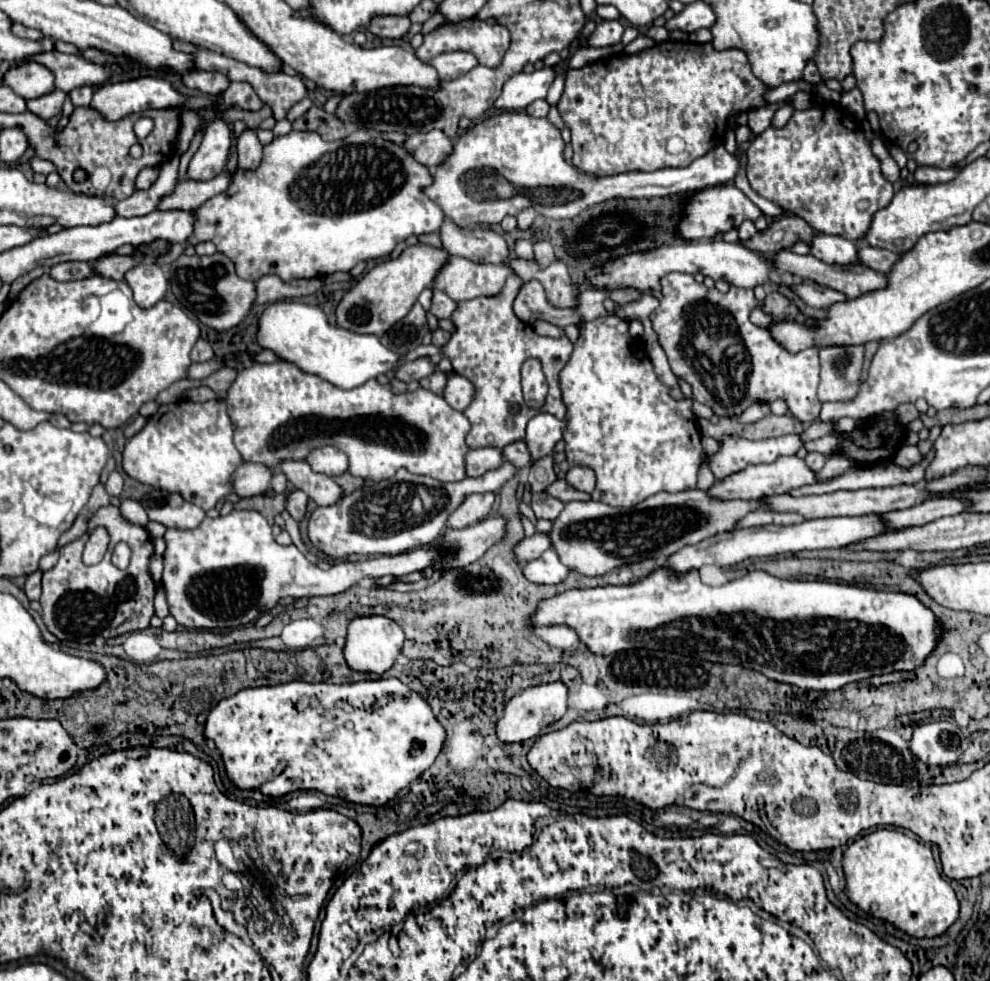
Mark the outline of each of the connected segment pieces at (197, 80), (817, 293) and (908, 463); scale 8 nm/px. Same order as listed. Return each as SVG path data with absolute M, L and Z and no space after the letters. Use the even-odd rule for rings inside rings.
M192 71L184 75L184 85L210 95L220 95L228 89L230 79L218 71Z
M796 281L796 285L790 287L802 301L806 301L810 307L814 309L828 309L832 303L838 303L838 301L844 301L846 297L830 287L822 287L818 283L812 283L812 281Z
M902 445L902 447L898 447L898 449L896 449L896 453L894 453L892 461L894 461L896 465L900 465L900 467L912 467L912 465L916 465L916 463L920 463L920 461L922 461L922 455L918 453L918 449L916 449L916 447Z

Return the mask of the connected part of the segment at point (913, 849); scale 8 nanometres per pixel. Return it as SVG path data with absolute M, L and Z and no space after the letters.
M878 829L860 837L844 851L842 867L848 899L858 909L892 923L910 937L940 937L958 919L958 899L950 883L940 877L930 847L900 831Z

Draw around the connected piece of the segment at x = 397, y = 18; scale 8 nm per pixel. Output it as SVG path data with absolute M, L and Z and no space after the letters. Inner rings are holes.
M378 15L370 19L366 29L380 39L400 39L404 33L408 33L410 19L402 15Z

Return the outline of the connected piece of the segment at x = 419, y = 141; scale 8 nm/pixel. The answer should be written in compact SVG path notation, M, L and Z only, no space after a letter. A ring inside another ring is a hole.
M442 131L410 135L402 147L430 171L434 171L436 165L440 165L452 153L452 141Z

